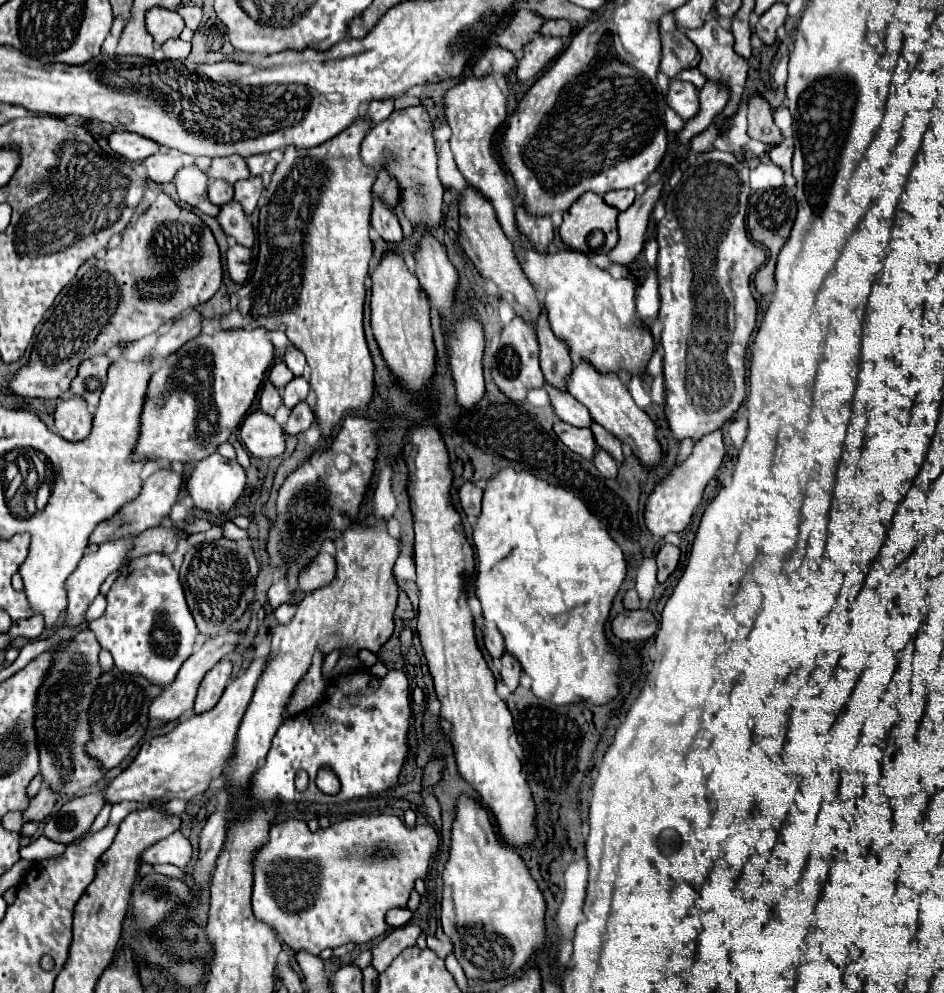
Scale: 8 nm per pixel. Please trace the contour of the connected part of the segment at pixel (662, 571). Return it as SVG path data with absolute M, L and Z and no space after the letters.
M664 544L656 556L656 562L658 562L658 582L664 582L676 568L678 564L678 558L680 558L680 550L672 544Z

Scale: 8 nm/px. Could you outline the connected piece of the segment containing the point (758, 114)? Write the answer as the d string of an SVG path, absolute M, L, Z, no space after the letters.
M752 96L748 100L748 136L770 146L782 140L782 134L772 120L772 108L762 96Z

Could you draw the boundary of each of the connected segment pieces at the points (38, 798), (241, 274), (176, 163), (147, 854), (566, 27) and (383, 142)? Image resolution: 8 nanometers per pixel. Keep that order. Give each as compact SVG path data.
M44 786L30 802L28 810L24 812L24 820L36 820L36 822L42 822L54 808L56 800L58 800L58 792L52 792L48 786Z
M232 246L226 254L226 264L228 264L228 272L230 278L238 284L244 284L244 280L248 278L250 272L250 260L252 260L252 250L246 246Z
M152 154L146 160L142 160L142 164L146 166L146 174L152 182L156 184L164 184L164 182L172 182L176 172L184 166L180 156L172 156L172 154Z
M180 832L156 842L140 854L140 864L174 864L184 868L192 858L192 846Z
M546 20L540 28L540 34L568 40L572 36L572 24L568 20Z
M404 108L394 110L386 120L374 124L362 142L364 164L380 170L382 166L392 172L400 186L400 202L404 204L404 214L414 228L432 230L440 226L440 218L446 214L446 190L442 188L436 172L436 148L432 138L432 128L422 120L424 108Z

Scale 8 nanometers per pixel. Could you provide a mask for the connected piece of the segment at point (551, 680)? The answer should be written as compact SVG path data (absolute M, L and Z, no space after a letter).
M502 468L484 486L482 512L474 524L472 540L478 556L474 592L482 602L484 620L498 626L506 650L516 656L522 670L532 678L532 692L552 704L582 700L606 704L612 700L618 694L616 672L620 670L620 660L606 642L604 626L612 600L626 578L626 560L600 520L590 514L574 492L550 486L528 472Z

